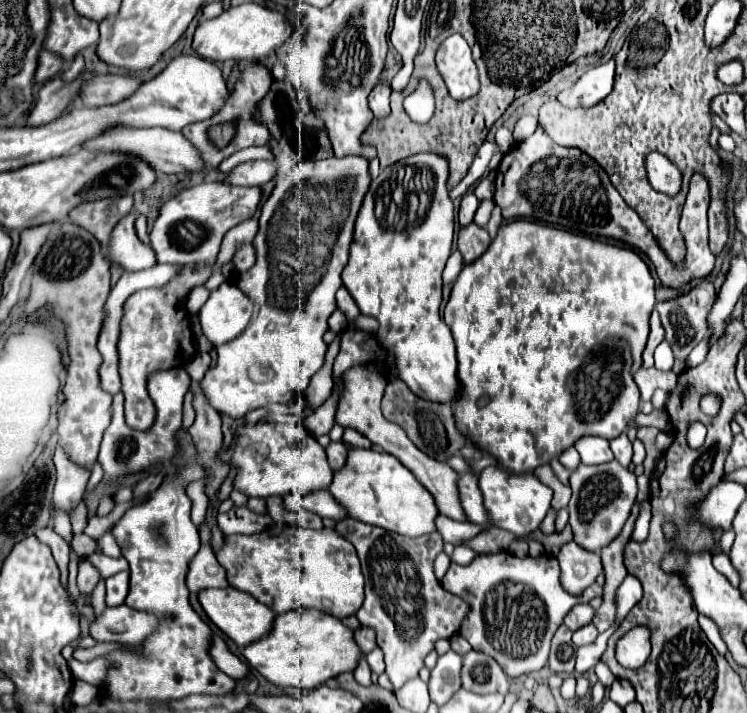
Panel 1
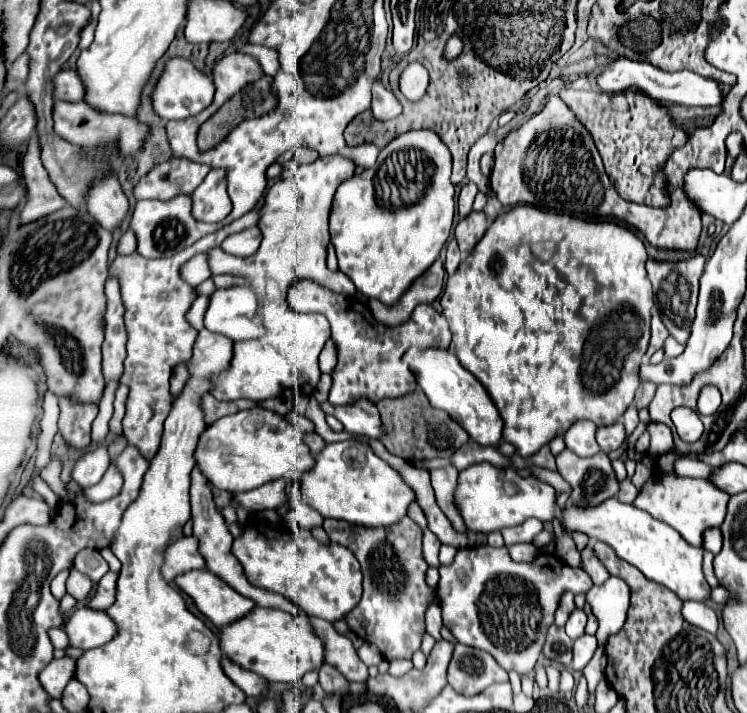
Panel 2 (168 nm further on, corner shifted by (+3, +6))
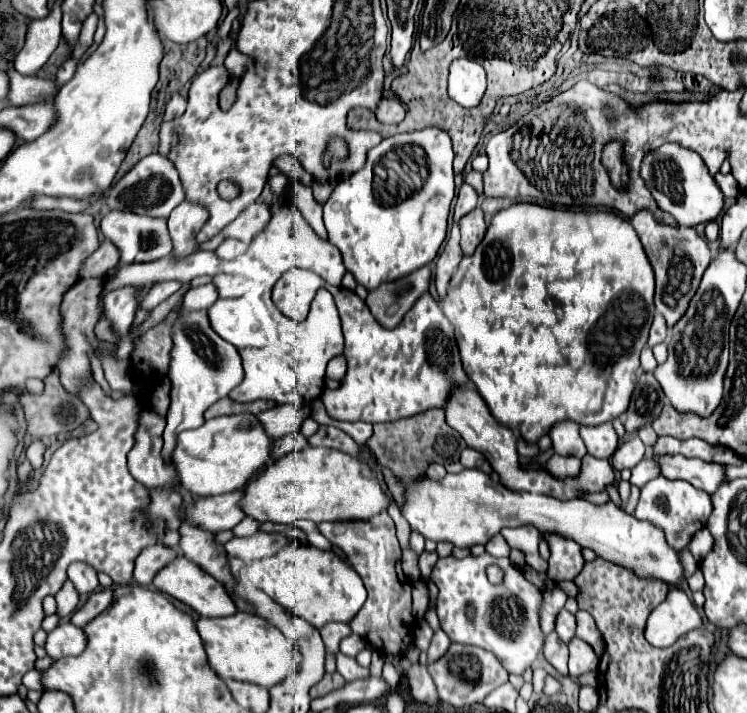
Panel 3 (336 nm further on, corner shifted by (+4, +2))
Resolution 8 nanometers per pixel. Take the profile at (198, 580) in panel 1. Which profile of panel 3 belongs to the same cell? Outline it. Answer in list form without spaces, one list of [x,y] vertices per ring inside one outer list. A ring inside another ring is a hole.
[[[155,543],[155,545],[145,547],[141,551],[141,555],[135,559],[133,581],[139,585],[151,585],[155,575],[175,559],[177,559],[177,551],[173,547],[163,545],[163,543]]]

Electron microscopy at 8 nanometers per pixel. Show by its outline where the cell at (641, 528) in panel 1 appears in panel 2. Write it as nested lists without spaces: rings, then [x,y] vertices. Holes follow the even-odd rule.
[[[652,475],[640,489],[634,505],[654,519],[673,527],[694,547],[702,545],[702,533],[710,527],[720,527],[726,515],[726,503],[730,495],[710,485],[706,479],[678,477],[678,475]]]

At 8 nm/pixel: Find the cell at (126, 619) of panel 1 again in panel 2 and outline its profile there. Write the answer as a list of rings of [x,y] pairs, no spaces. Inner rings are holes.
[[[90,607],[76,609],[62,625],[68,635],[68,645],[78,649],[94,649],[108,643],[116,635],[116,623],[104,615],[104,611],[94,611]]]

